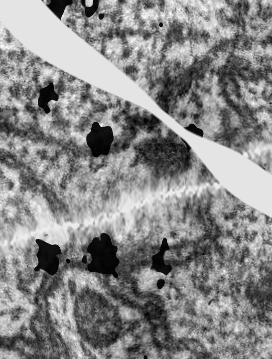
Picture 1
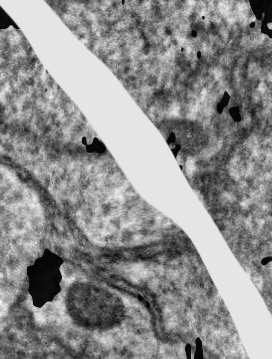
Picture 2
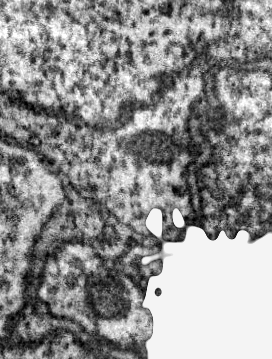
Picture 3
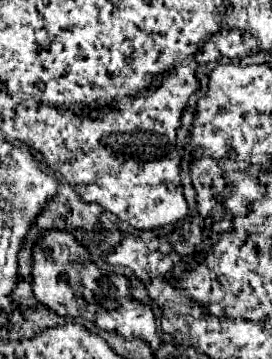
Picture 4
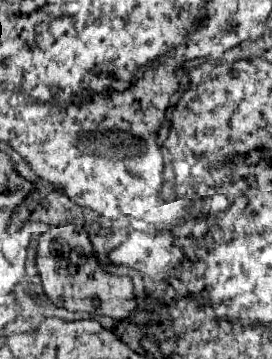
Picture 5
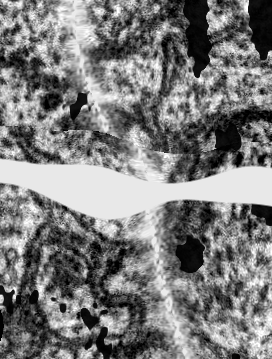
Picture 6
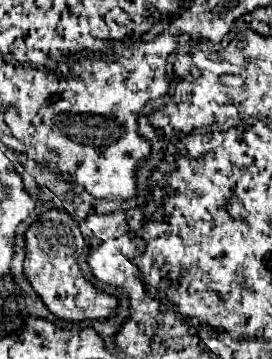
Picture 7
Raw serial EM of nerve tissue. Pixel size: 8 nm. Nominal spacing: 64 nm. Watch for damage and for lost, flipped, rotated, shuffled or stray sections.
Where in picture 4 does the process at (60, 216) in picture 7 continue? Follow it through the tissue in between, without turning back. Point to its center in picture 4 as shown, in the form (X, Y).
(66, 279)

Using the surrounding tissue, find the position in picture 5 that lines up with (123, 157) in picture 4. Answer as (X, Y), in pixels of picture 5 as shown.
(110, 158)

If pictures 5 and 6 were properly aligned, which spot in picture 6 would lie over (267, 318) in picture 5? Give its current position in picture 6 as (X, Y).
(264, 351)

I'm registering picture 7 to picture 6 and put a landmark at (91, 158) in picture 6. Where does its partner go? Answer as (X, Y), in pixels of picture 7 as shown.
(63, 159)

